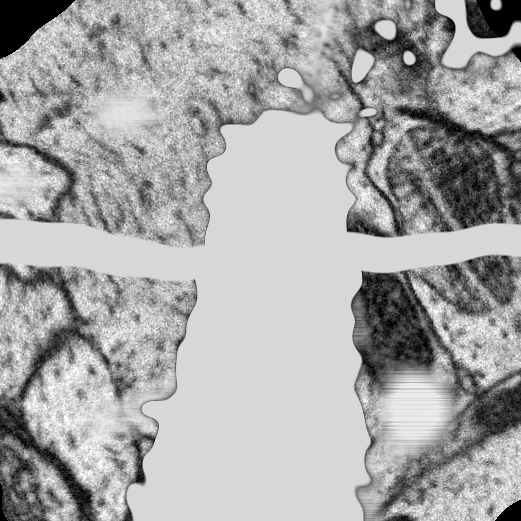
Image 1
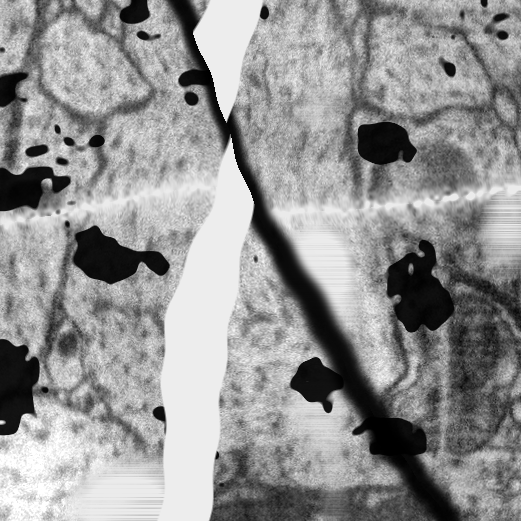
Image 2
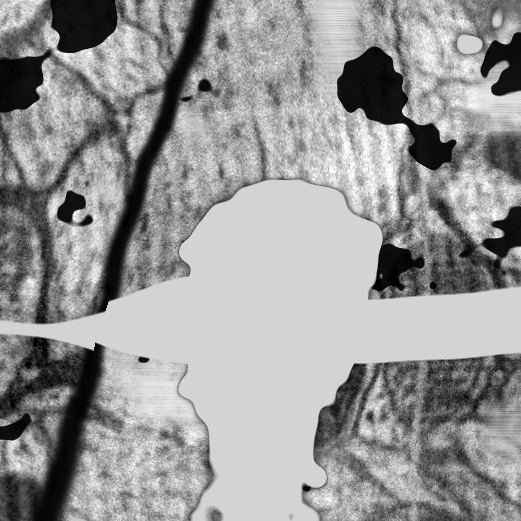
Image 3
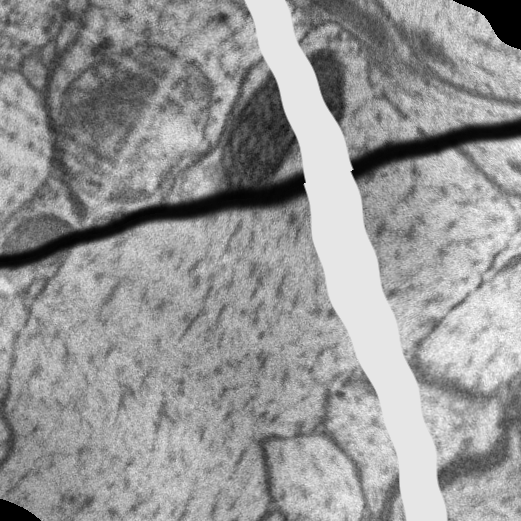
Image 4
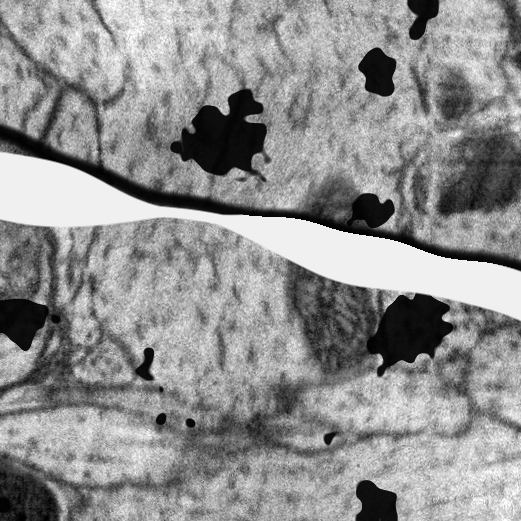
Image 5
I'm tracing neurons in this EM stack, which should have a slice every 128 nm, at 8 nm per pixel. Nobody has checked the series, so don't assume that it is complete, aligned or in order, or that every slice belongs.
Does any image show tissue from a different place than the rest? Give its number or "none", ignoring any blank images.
none

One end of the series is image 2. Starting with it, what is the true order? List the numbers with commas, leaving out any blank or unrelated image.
2, 4, 1, 3, 5

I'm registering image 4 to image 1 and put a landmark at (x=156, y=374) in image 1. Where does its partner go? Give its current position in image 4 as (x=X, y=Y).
(x=414, y=291)

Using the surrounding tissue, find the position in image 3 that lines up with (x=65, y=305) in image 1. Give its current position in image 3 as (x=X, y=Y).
(x=123, y=135)

